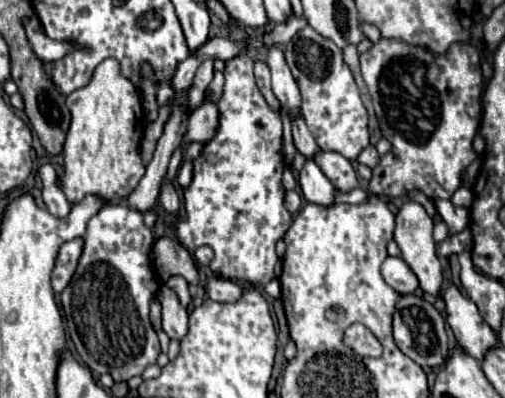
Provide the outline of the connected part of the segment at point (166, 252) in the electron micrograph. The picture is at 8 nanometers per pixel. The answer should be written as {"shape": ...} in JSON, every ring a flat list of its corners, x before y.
{"shape":[[159,237,153,245,153,267,157,277,165,283,171,275,181,275,189,283,197,285,199,275,191,253,171,237]]}

